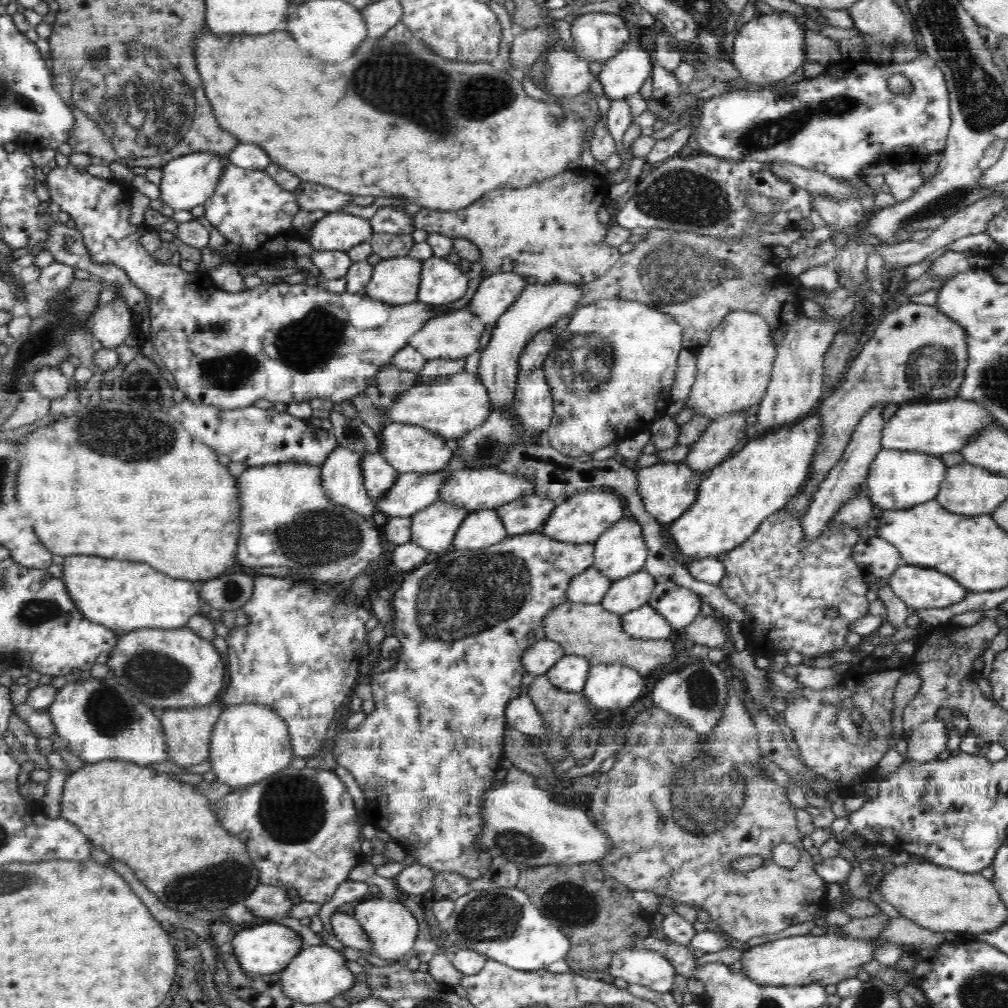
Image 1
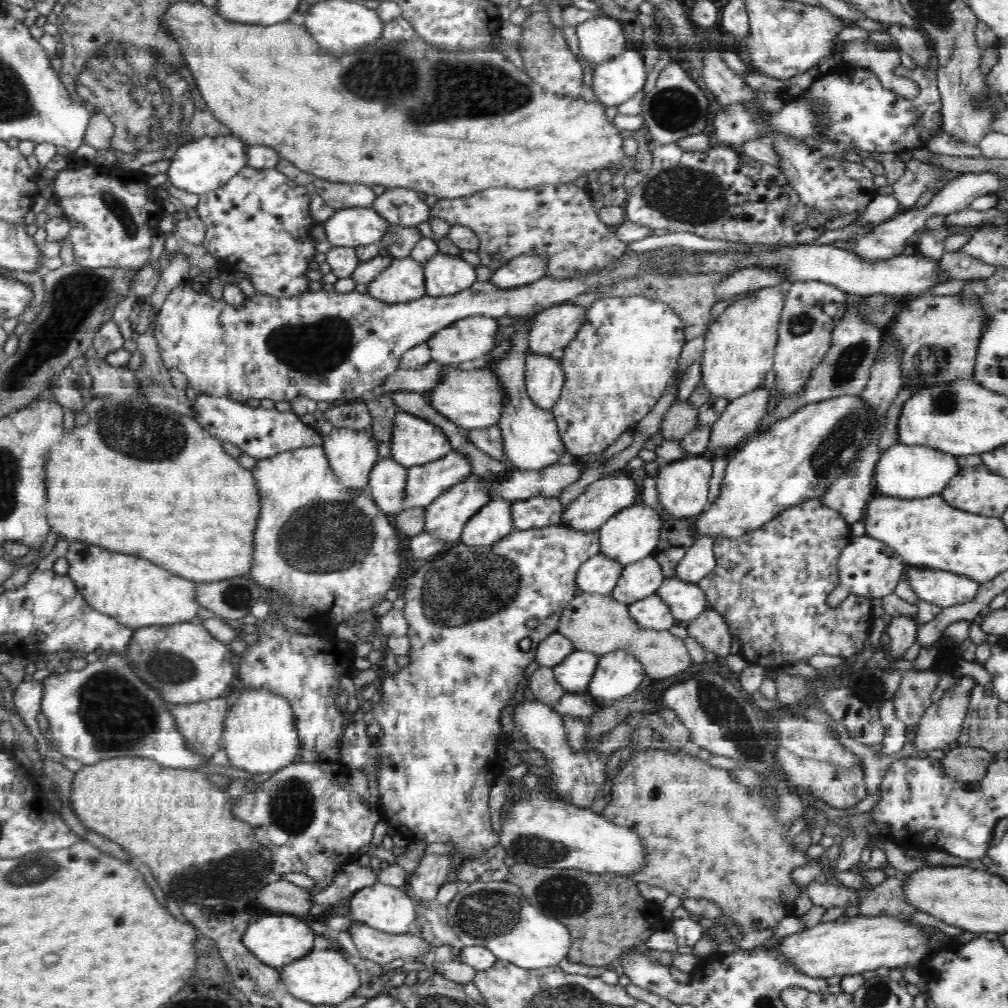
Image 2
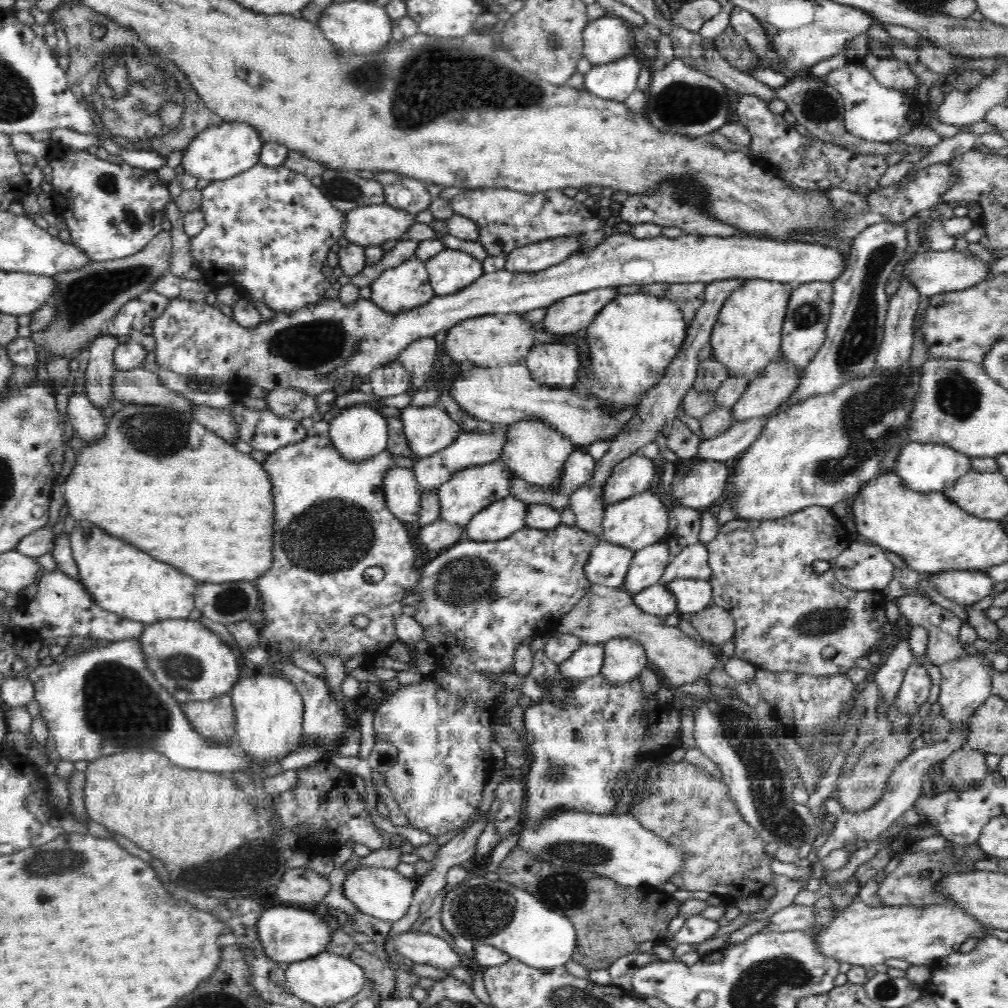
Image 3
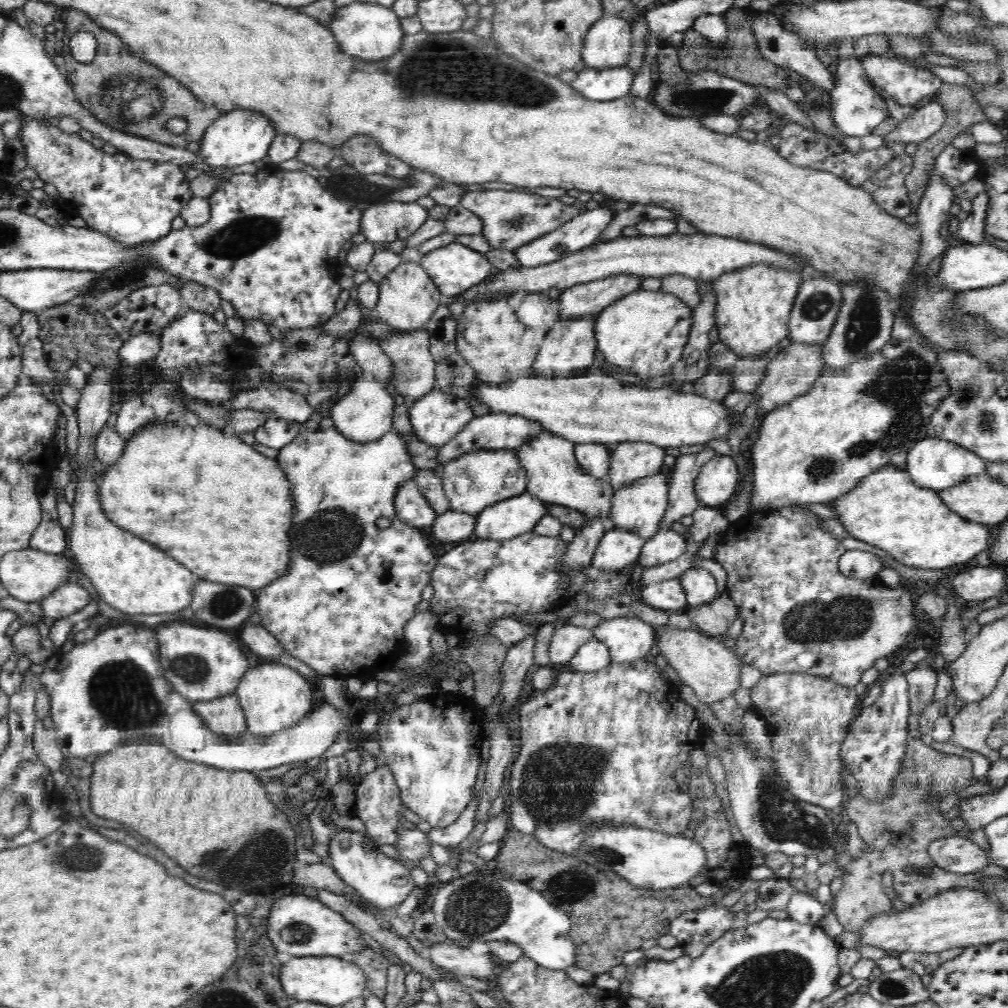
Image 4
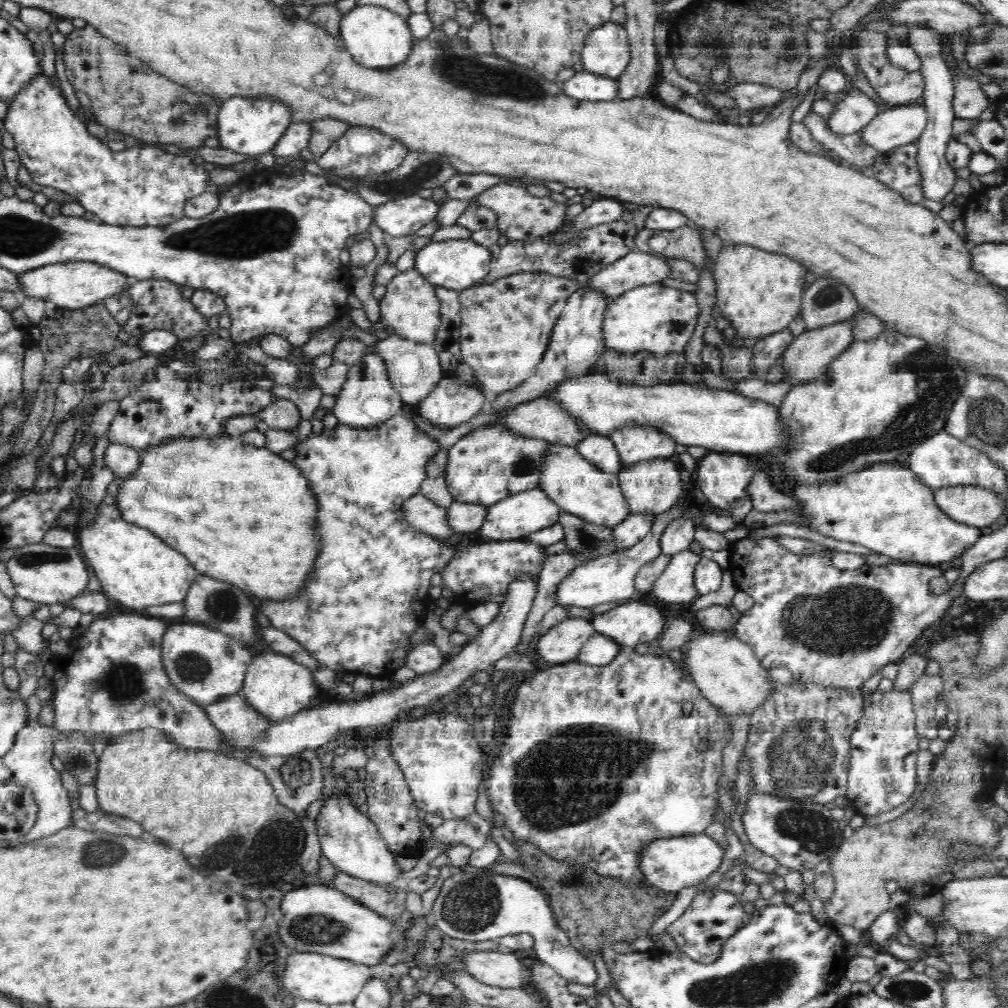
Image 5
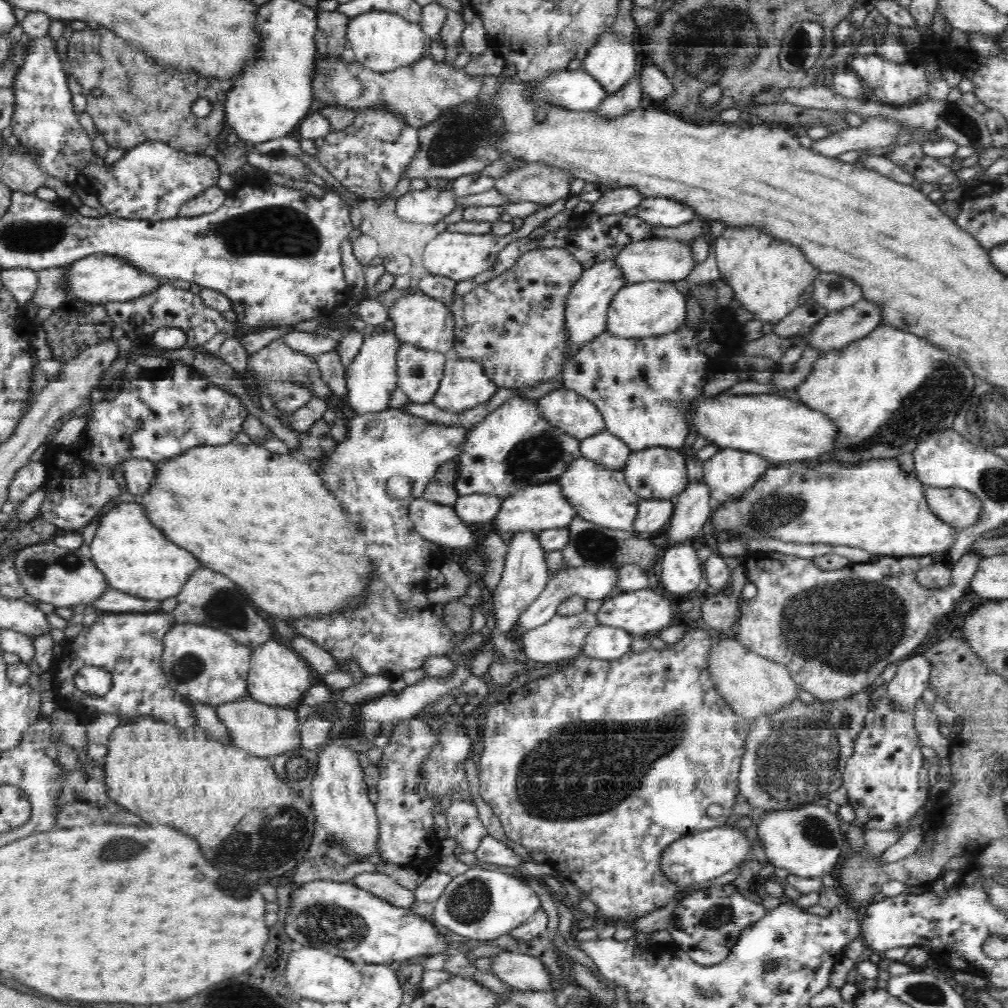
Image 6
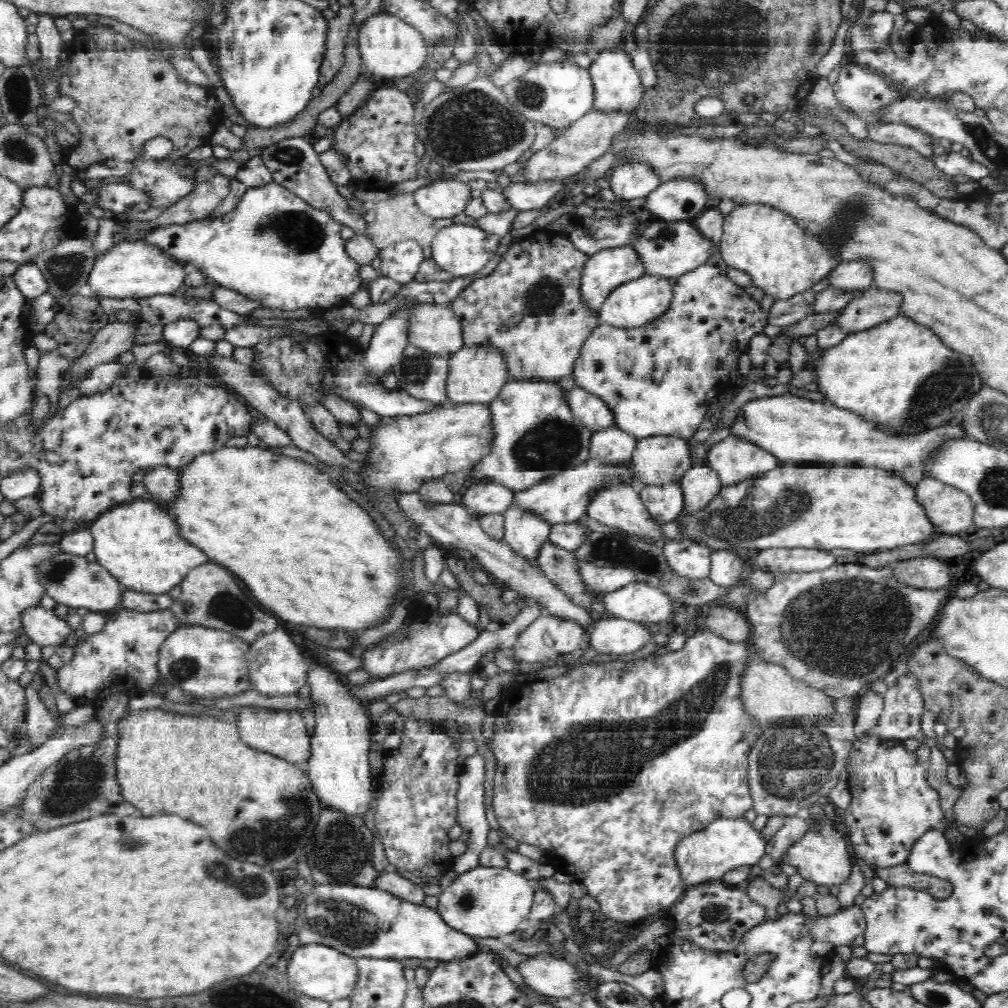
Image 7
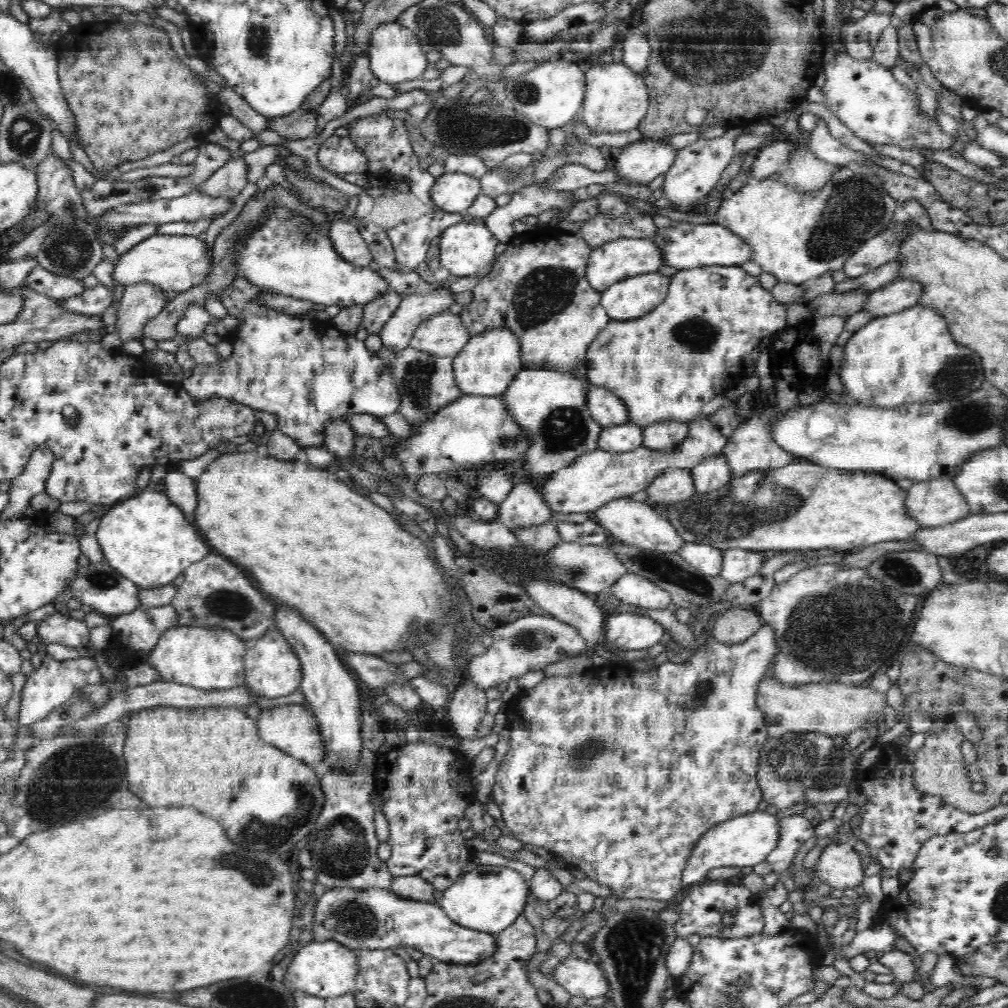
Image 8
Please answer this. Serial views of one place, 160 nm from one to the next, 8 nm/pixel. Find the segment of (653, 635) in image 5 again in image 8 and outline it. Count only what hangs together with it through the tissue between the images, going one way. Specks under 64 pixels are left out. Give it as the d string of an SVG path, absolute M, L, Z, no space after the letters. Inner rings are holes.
M627 572L609 588L622 604L631 604L636 608L666 608L671 603L671 594L640 574Z

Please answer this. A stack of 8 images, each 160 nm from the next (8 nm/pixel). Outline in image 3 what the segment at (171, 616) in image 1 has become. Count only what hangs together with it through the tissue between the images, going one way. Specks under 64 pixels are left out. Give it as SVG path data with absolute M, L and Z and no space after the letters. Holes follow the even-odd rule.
M78 519L68 537L79 580L93 596L93 601L104 610L130 621L144 622L146 626L162 620L188 618L194 610L193 594L198 586L194 578L150 558L136 546L108 536L100 526L92 526L86 519Z

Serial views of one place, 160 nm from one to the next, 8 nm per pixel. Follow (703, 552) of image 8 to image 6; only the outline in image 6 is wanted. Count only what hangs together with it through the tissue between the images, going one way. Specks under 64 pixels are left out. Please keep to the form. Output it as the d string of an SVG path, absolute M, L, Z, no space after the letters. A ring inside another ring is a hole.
M690 542L665 549L660 566L660 590L692 595L702 580L703 564Z

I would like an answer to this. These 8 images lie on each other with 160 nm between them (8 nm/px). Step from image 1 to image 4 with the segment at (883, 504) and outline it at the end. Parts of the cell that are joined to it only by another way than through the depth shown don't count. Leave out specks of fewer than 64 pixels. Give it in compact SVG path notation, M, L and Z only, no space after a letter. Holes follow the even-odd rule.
M924 438L908 451L904 469L916 486L939 491L956 486L966 481L968 477L986 474L987 461L980 458L980 455L960 447L959 444L948 442L946 439Z

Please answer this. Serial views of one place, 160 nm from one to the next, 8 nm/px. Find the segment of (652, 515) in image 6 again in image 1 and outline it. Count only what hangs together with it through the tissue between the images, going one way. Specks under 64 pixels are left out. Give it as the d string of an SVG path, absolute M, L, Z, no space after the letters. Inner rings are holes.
M590 566L571 579L566 592L567 600L580 604L600 603L610 586L611 580L602 576L596 567Z

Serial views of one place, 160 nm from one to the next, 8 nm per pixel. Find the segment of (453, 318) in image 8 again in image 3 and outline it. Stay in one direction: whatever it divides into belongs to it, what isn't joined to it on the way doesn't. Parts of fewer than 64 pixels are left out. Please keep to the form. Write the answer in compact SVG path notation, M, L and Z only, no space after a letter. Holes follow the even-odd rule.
M415 257L384 270L370 288L371 301L390 314L420 309L436 296L425 262Z

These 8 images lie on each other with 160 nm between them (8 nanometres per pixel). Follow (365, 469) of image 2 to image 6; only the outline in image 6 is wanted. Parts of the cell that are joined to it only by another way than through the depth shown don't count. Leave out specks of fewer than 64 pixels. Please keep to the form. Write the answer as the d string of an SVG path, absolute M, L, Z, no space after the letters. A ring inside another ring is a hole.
M394 330L365 335L361 349L345 371L348 390L345 399L354 414L362 415L390 408L390 396L397 388L396 353L400 343Z

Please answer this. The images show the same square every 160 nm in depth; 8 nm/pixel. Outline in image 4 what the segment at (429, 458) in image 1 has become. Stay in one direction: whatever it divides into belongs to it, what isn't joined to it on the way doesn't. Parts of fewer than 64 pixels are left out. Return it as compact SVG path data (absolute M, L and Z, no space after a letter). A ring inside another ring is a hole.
M432 390L410 403L409 418L415 437L426 445L442 447L450 442L475 417L470 402L460 395L442 390Z

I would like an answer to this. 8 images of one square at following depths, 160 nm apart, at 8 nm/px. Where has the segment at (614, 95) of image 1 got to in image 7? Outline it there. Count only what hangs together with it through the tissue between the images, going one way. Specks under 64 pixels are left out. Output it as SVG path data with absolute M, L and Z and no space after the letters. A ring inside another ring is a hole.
M568 58L562 62L539 63L534 68L530 68L526 74L504 85L502 91L520 116L554 129L562 130L593 110L593 84L589 70L578 66Z

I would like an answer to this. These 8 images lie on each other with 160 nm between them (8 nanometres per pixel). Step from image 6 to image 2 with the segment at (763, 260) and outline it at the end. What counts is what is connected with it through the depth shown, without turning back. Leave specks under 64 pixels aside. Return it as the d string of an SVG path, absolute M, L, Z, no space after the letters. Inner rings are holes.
M782 280L776 286L756 290L754 296L729 306L707 330L701 356L701 382L711 396L732 402L756 390L766 380L766 374L773 369L779 322L791 283Z

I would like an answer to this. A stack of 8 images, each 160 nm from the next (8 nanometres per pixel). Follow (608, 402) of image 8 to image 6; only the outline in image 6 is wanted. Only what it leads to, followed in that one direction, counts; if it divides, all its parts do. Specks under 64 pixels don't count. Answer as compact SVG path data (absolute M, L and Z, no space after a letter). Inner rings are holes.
M562 386L540 398L542 415L580 441L606 430L603 414L590 399Z

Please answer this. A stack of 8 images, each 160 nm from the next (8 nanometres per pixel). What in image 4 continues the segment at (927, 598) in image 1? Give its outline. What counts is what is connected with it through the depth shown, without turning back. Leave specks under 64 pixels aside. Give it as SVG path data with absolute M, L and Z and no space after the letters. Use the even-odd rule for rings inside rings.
M992 564L958 573L952 580L951 590L960 601L971 604L1006 594L1006 584L1004 571L998 564Z

